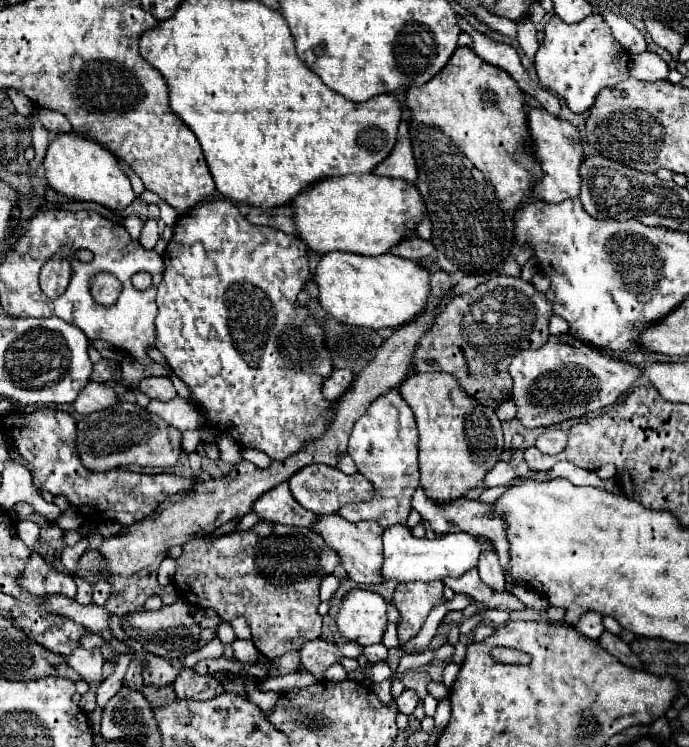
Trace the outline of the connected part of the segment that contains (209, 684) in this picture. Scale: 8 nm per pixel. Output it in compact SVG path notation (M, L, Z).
M182 669L174 681L174 691L178 699L192 699L192 701L208 701L224 693L220 681L210 675L198 675L192 669Z

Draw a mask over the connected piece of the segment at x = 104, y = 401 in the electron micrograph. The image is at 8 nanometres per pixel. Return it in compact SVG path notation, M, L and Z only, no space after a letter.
M90 381L86 385L86 389L76 397L72 407L74 407L76 413L88 415L88 413L94 413L94 411L102 411L102 409L108 409L108 407L114 407L116 403L118 403L116 393L110 387Z

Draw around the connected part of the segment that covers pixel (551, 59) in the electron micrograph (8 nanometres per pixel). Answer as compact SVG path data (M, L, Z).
M598 13L590 15L588 19L576 25L566 25L556 15L552 15L544 27L544 33L546 37L536 53L536 73L540 85L562 97L572 113L582 115L590 111L596 95L604 87L614 87L630 77L630 55L612 37L612 31Z

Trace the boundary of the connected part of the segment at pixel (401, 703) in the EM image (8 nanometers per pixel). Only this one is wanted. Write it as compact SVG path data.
M406 689L406 691L396 699L396 705L398 705L398 711L400 711L400 713L410 715L410 713L414 711L414 707L418 705L418 695L416 695L414 691Z

